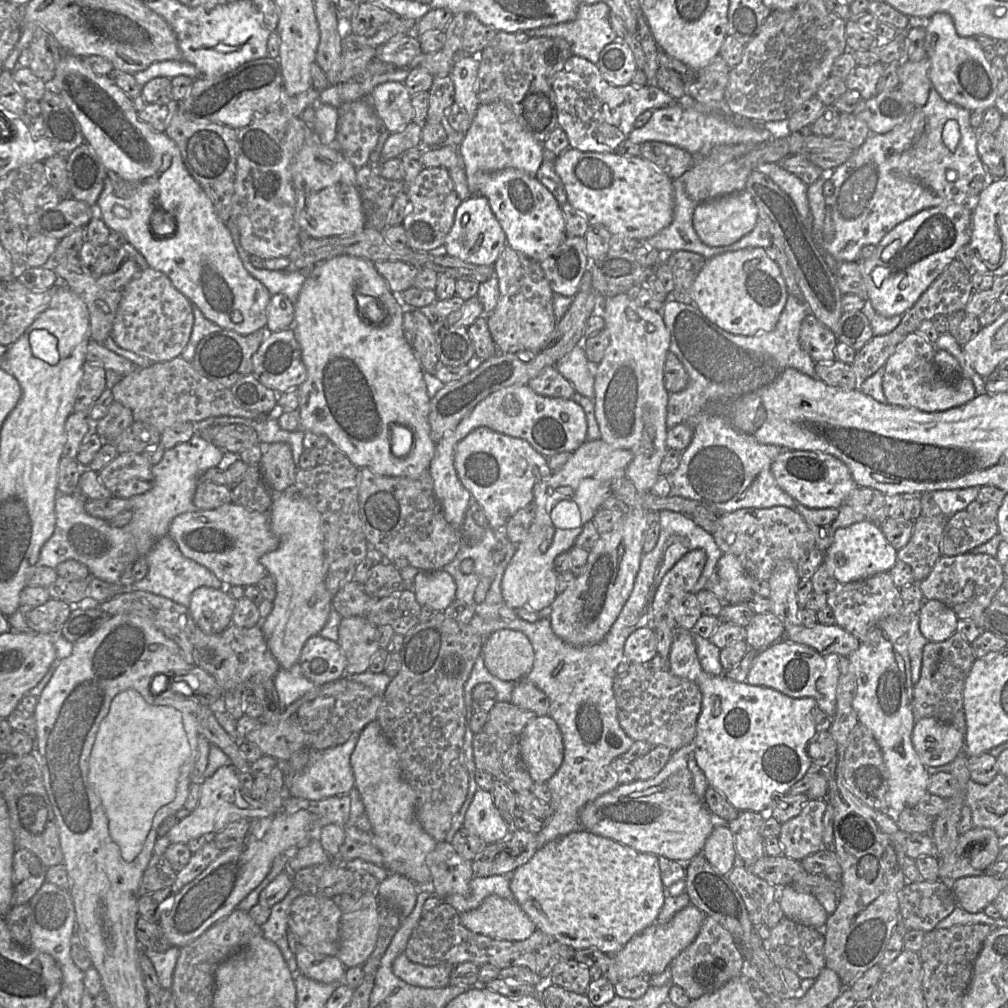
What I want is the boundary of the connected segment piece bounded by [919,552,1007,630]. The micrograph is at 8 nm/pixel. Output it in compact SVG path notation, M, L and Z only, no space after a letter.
M967 552L954 556L942 555L919 585L925 600L941 601L952 608L959 619L971 620L983 630L983 613L1003 586L1006 577L996 557Z

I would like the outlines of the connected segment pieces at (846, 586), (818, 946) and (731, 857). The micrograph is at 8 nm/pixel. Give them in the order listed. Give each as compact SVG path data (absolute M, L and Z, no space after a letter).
M889 572L877 573L863 580L839 583L827 593L827 605L832 608L835 624L853 634L862 643L871 629L901 611L904 606L900 589L894 584Z
M784 917L771 929L770 937L765 942L766 949L774 963L780 968L794 971L801 979L816 980L826 966L825 936L822 930Z
M727 824L715 825L703 853L709 863L722 875L728 875L739 863L734 837Z

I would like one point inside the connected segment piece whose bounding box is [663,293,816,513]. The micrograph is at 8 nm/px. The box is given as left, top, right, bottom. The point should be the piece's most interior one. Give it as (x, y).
(722, 467)

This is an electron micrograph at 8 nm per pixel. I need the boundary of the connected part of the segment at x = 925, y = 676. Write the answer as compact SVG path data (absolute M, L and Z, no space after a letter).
M957 631L945 641L928 642L923 649L920 679L913 690L915 720L935 718L951 724L965 737L963 689L975 660L971 644Z

